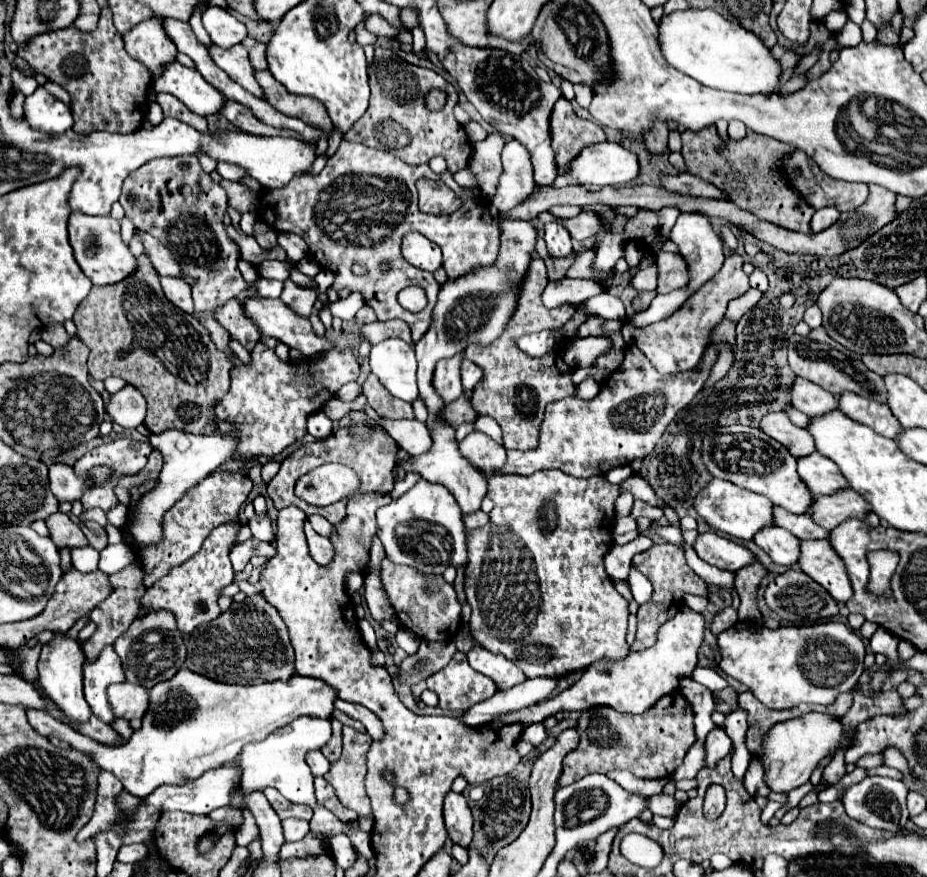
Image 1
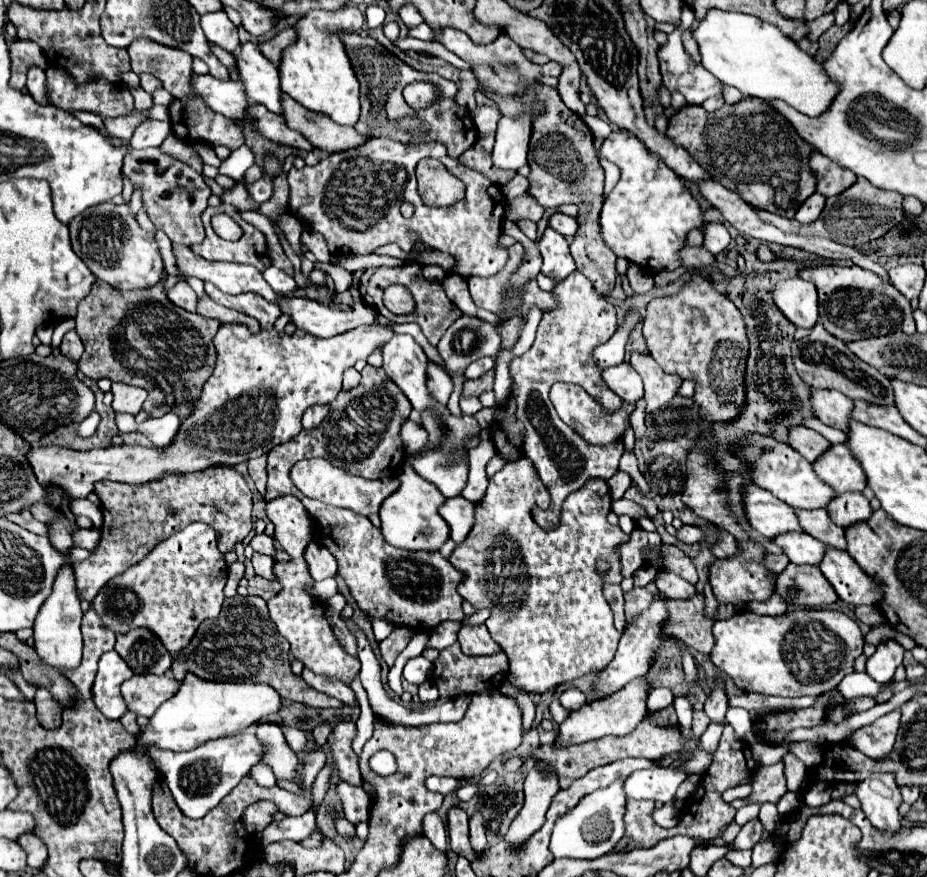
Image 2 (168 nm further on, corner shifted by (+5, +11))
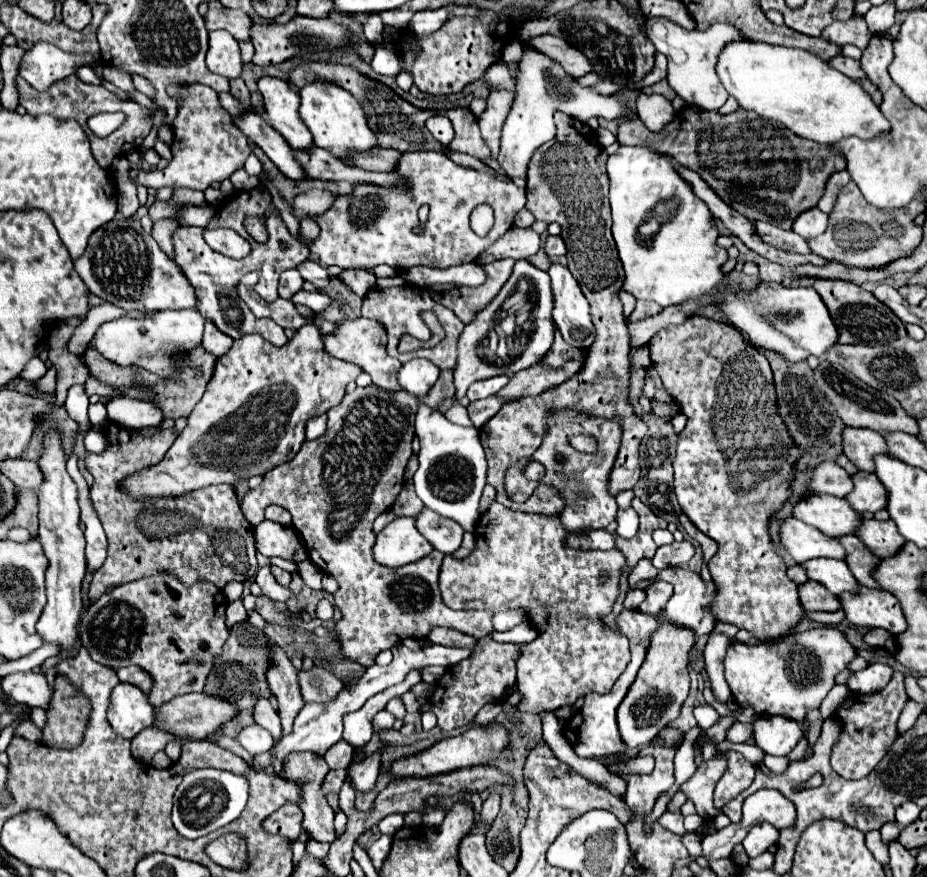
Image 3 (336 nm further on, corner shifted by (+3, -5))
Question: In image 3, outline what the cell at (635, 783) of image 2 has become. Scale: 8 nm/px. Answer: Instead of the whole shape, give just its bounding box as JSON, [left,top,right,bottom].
[678,756,726,818]

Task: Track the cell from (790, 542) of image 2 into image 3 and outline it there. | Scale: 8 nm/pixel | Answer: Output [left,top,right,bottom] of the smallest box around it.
[802,558,858,594]

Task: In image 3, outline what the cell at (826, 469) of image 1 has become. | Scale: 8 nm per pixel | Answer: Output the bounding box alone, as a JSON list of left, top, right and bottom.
[846,472,886,514]

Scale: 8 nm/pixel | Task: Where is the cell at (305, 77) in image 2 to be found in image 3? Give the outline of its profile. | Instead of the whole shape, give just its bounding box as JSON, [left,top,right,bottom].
[298,80,376,158]

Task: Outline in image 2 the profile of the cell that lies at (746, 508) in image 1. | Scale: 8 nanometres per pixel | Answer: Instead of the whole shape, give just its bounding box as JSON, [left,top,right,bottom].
[744,484,802,540]

